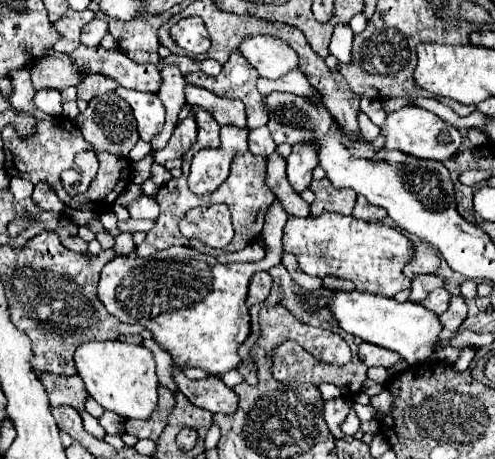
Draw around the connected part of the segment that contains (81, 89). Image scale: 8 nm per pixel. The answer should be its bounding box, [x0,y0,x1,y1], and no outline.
[77,73,119,101]

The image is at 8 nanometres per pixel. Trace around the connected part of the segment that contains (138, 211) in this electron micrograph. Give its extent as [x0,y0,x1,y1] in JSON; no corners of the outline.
[127,195,159,219]

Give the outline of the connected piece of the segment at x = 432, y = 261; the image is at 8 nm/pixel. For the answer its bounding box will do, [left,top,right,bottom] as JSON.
[405,243,441,279]

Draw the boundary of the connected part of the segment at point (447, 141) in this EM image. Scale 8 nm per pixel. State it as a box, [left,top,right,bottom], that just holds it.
[383,107,465,161]

